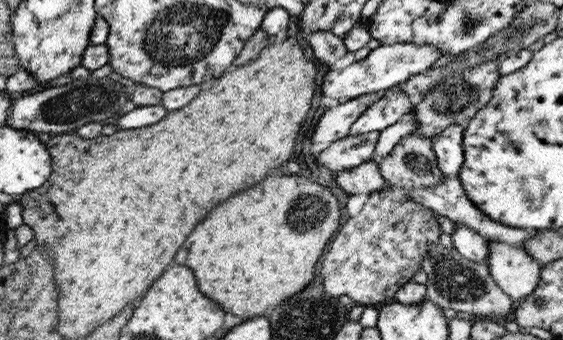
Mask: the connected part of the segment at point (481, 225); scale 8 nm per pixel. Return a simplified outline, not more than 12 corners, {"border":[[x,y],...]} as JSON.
{"border":[[459,175],[408,197],[485,237],[523,248],[534,230],[489,219]]}

